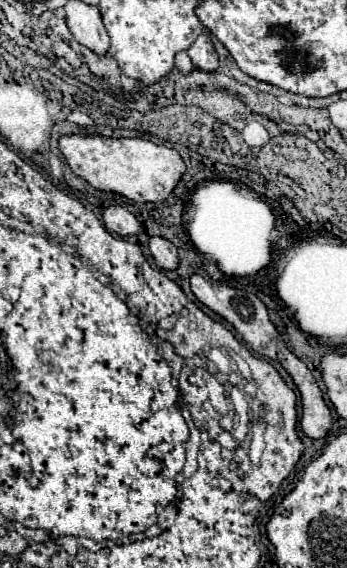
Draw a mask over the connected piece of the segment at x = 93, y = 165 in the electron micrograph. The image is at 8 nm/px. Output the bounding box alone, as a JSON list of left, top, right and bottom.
[58,136,186,202]

